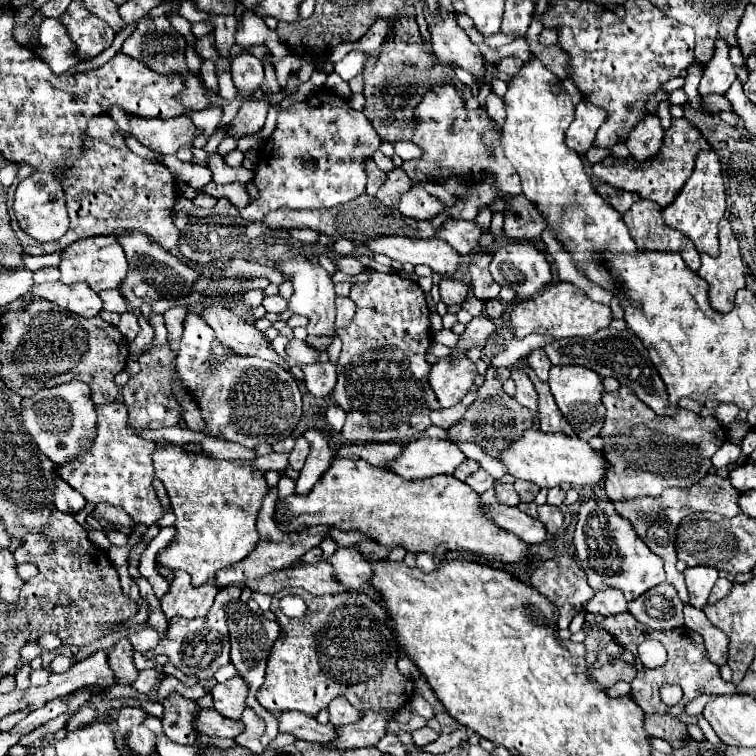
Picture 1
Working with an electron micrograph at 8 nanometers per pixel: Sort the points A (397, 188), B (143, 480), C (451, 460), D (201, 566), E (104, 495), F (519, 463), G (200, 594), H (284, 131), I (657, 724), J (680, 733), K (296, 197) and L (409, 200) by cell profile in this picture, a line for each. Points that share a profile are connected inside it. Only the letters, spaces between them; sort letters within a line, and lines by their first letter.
A
B E
C
D
F
G
H K
I J
L

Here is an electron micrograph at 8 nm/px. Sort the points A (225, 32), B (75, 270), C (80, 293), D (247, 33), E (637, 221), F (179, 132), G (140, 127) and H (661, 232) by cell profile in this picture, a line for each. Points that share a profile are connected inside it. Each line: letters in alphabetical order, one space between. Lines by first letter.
A
B
C
D
E H
F G

